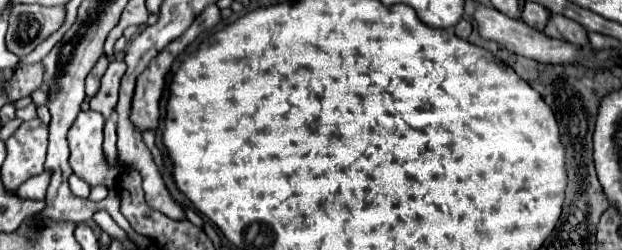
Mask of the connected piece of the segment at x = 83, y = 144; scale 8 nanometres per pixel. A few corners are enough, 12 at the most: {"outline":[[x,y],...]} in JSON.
{"outline":[[81,111],[69,129],[71,169],[89,185],[115,187],[107,175],[105,117]]}

